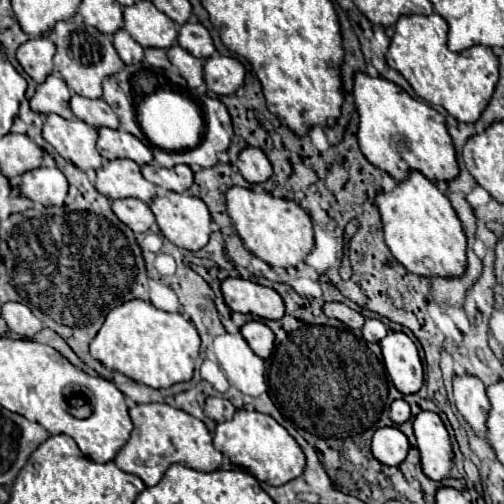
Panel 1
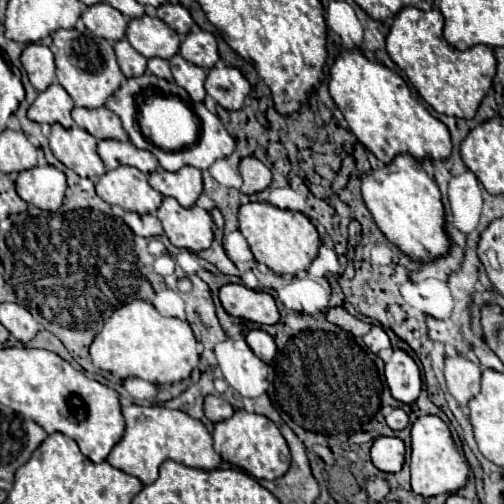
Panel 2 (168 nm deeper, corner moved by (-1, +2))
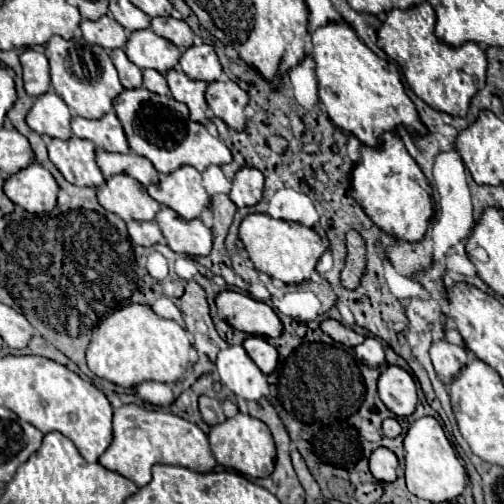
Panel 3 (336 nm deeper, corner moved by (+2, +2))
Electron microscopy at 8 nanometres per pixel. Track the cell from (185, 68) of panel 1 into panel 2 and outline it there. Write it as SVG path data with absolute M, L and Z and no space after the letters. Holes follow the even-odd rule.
M179 53L169 59L169 65L171 65L171 73L173 73L177 85L181 85L191 95L193 101L203 101L203 97L205 97L203 83L207 77L205 69L185 61Z

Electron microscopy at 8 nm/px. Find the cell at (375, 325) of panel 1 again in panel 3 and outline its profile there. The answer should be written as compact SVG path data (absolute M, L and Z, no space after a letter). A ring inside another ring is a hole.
M366 337L356 349L356 357L368 367L380 367L384 363L384 349L376 337Z

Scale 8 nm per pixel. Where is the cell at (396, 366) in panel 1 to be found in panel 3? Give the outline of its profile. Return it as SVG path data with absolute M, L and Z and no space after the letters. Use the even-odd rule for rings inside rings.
M384 367L378 379L378 395L382 403L396 415L408 417L416 409L416 383L400 367Z

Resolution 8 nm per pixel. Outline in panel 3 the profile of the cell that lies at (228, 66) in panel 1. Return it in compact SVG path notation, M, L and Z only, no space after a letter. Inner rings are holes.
M214 81L206 89L206 101L212 113L222 119L234 131L246 131L244 107L248 103L248 93L242 91L232 81Z

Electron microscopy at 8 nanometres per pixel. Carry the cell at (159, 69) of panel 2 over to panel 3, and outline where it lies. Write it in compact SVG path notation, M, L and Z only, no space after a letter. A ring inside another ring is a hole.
M144 69L144 87L156 95L170 95L168 91L168 85L166 85L166 79L162 73L154 71L154 69Z

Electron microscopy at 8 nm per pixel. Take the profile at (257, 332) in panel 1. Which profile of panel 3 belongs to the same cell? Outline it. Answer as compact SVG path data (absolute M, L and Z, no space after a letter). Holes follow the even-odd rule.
M248 337L242 347L252 355L252 361L264 371L264 375L270 375L276 369L278 363L278 351L264 339L264 337Z

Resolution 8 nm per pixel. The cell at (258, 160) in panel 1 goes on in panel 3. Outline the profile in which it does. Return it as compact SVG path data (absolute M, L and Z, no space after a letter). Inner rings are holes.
M244 167L232 181L230 199L236 207L252 207L262 199L264 175L258 169Z

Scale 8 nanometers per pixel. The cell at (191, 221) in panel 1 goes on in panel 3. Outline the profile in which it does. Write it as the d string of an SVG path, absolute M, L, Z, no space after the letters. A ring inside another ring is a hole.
M162 207L156 215L156 221L174 253L198 257L212 251L212 231L200 219L186 221L170 207Z

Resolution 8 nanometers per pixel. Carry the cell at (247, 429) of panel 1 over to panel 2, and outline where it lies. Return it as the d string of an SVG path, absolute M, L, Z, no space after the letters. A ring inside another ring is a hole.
M239 409L233 413L231 419L215 425L213 439L215 439L215 451L225 461L241 467L243 471L247 471L257 479L269 479L269 481L277 479L279 475L285 475L287 467L291 465L291 451L287 447L287 441L283 439L279 427L275 427L275 423L271 423L271 419L267 419L265 415L247 413Z

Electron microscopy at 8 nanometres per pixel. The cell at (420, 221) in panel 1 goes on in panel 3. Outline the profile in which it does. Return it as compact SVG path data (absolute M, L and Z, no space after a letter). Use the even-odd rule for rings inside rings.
M384 133L376 149L368 145L360 147L360 161L352 171L352 197L382 231L404 241L420 241L434 215L430 191L428 179L398 135Z

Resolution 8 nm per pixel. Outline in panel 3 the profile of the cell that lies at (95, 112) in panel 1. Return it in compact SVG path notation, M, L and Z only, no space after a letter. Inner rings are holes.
M114 111L106 113L102 119L96 119L96 121L74 117L72 133L80 139L92 141L98 149L104 149L110 153L130 153L128 139Z

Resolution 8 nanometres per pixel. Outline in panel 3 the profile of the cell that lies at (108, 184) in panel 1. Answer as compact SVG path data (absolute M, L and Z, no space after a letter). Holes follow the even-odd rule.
M124 173L110 177L98 189L98 201L124 221L154 221L160 211L160 203L148 195L146 187Z

